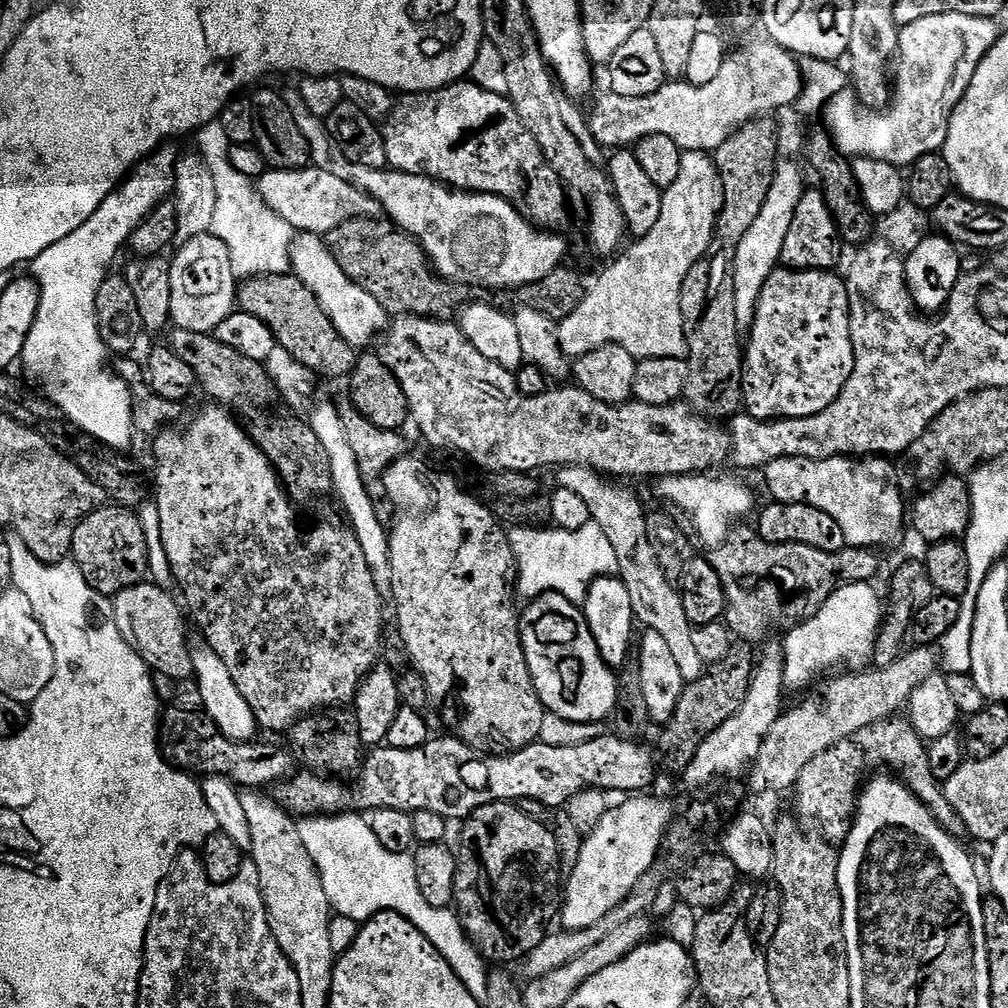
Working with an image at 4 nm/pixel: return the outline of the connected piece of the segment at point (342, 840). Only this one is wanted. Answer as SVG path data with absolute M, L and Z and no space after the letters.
M313 814L303 817L299 821L302 834L302 846L306 846L306 854L314 862L318 874L322 878L322 886L326 890L326 898L332 903L333 913L345 916L348 920L363 922L372 919L380 912L396 912L402 918L406 918L428 939L446 958L446 962L462 978L462 986L470 990L470 994L481 1002L486 998L486 986L488 985L489 965L480 955L477 947L469 939L460 923L460 917L451 907L435 909L422 896L418 888L418 879L415 878L415 862L407 852L391 853L375 837L369 821L360 814Z

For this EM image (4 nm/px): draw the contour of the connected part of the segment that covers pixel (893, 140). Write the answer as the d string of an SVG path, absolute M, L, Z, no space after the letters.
M934 14L920 18L901 27L900 50L894 61L894 91L892 102L887 108L877 110L867 108L856 96L855 91L840 92L822 109L823 123L841 156L881 160L895 166L912 166L924 155L939 153L948 137L948 123L960 99L966 94L974 78L974 70L982 58L996 45L1002 29L995 19L986 17L966 17L964 14Z

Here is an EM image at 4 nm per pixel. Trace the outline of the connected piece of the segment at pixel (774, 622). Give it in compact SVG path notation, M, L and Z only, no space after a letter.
M733 527L726 542L715 545L711 549L710 559L714 570L718 570L718 578L722 578L722 586L726 590L726 610L723 623L732 631L737 641L748 641L759 645L759 640L767 641L775 628L789 630L797 624L806 623L808 619L822 609L823 604L836 590L848 583L866 583L875 581L880 572L880 560L871 548L850 548L842 550L814 550L814 546L801 544L771 544L760 536L755 527Z

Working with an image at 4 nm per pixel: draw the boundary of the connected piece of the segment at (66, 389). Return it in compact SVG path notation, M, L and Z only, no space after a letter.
M161 146L147 160L140 161L124 183L108 195L106 202L102 202L102 206L98 206L98 210L94 210L94 214L90 214L90 218L82 222L78 230L74 230L74 234L66 234L66 238L62 238L62 242L54 242L50 250L42 250L42 254L38 254L38 258L30 264L31 279L40 285L40 301L34 326L30 326L30 334L26 338L26 346L19 359L19 363L24 364L23 379L39 389L50 402L58 405L65 417L73 420L82 431L89 432L105 448L113 450L128 450L124 448L132 444L132 436L134 437L132 390L109 365L108 368L104 365L110 359L110 353L98 334L96 321L98 286L102 286L104 279L110 275L111 268L108 267L111 266L112 259L119 254L123 244L125 247L131 241L136 227L143 224L145 218L158 205L165 203L173 195L178 152L168 147L172 146Z

